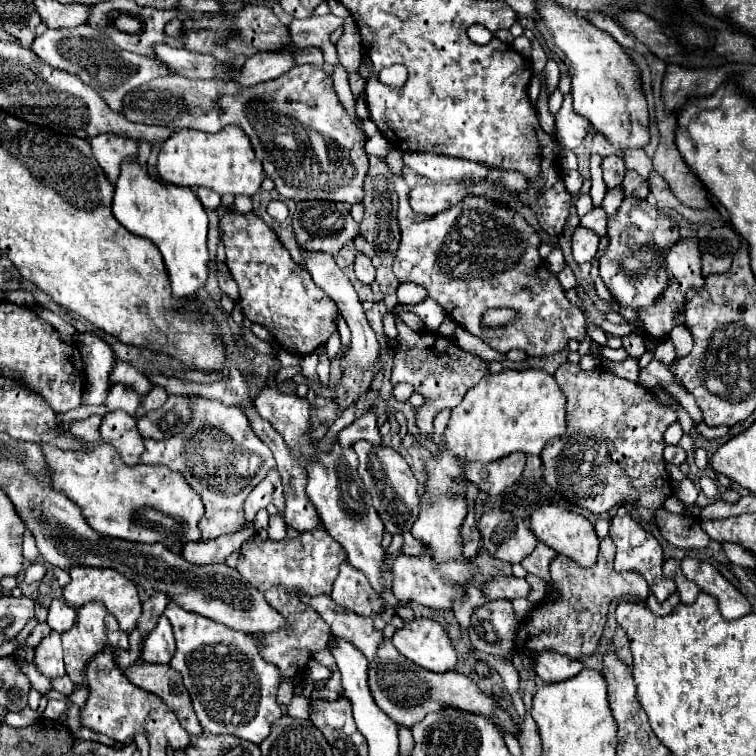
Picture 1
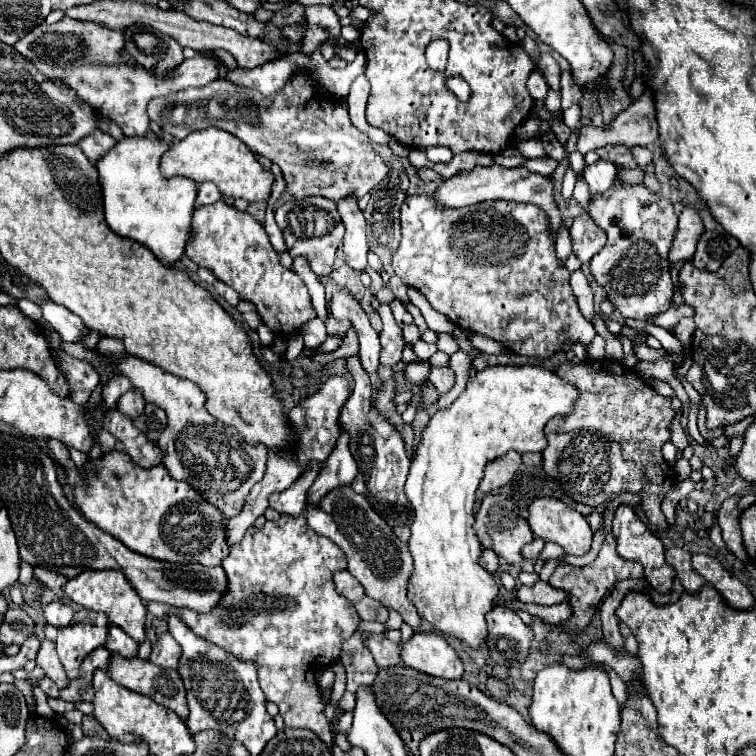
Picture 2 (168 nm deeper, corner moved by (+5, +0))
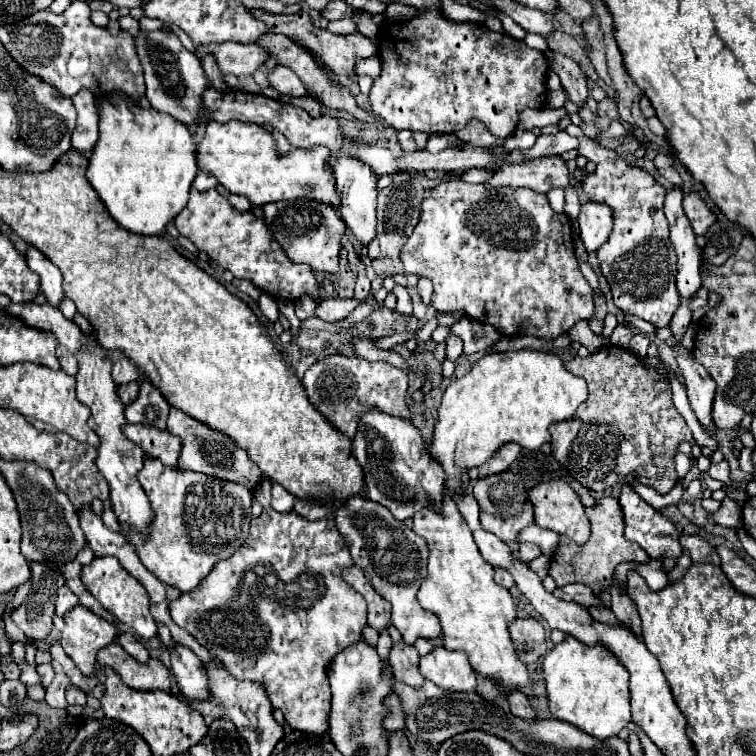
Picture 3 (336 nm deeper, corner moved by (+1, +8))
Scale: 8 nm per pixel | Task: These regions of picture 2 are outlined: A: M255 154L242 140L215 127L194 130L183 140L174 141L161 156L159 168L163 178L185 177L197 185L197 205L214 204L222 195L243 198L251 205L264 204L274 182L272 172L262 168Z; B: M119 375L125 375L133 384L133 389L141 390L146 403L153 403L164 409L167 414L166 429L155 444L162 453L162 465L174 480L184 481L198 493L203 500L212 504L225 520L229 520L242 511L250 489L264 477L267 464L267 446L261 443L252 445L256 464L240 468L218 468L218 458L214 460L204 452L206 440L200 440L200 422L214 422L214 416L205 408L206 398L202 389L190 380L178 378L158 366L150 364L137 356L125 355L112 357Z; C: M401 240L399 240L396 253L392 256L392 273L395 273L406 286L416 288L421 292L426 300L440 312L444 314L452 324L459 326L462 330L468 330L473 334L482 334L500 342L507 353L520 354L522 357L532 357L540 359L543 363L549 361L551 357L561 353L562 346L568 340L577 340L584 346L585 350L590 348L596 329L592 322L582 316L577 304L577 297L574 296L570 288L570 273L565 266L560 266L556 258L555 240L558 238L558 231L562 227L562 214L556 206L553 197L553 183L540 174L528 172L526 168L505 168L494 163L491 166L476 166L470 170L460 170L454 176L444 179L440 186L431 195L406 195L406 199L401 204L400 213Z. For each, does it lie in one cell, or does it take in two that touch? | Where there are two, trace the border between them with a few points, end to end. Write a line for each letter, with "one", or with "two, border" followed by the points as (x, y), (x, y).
A: two, border (197, 185), (203, 182), (211, 182), (222, 194)
B: one
C: two, border (431, 195), (438, 206), (449, 208), (494, 198), (534, 203), (547, 216), (554, 241)

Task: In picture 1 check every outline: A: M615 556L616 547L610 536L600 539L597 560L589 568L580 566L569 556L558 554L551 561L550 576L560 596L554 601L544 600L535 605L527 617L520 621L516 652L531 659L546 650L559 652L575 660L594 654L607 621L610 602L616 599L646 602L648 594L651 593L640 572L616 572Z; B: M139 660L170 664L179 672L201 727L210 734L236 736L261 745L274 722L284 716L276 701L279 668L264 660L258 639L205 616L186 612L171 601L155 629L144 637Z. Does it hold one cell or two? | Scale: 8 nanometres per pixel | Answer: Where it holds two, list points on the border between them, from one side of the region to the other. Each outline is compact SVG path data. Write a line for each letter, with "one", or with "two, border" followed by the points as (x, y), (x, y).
A: one
B: two, border (164, 614), (170, 623), (175, 640), (175, 649), (170, 663)

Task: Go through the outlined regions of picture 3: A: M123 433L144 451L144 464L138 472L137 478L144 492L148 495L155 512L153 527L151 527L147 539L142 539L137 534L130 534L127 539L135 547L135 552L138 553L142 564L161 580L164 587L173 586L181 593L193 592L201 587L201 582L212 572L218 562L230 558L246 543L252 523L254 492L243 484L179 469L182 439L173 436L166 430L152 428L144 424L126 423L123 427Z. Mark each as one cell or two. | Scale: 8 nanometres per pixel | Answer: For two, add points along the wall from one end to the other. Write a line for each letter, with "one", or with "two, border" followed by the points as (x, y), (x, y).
A: two, border (145, 456), (157, 458), (164, 465), (178, 469)

